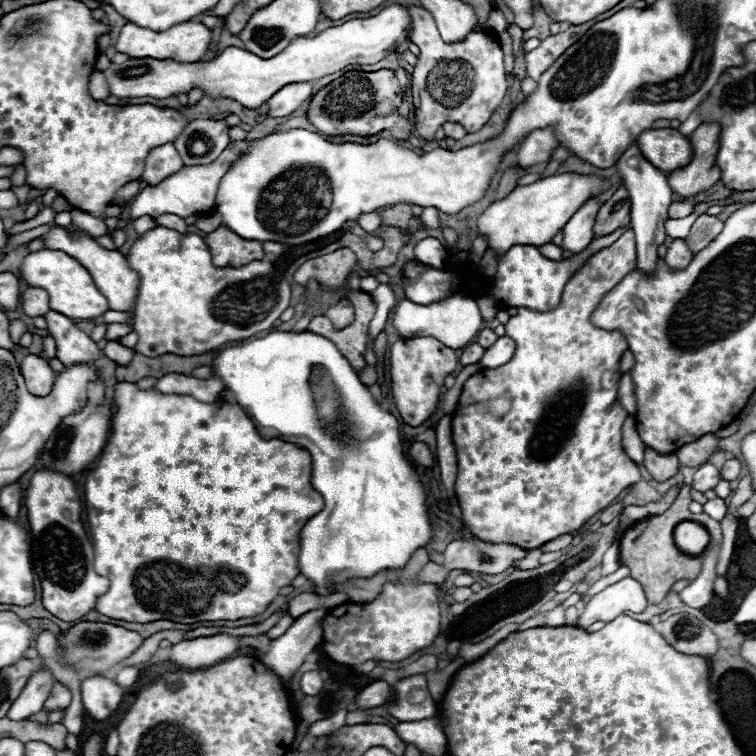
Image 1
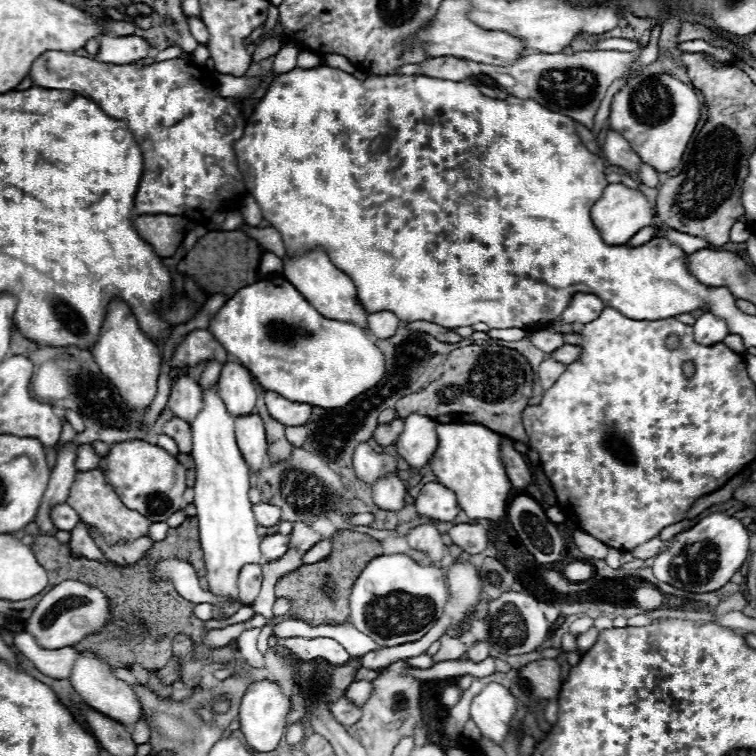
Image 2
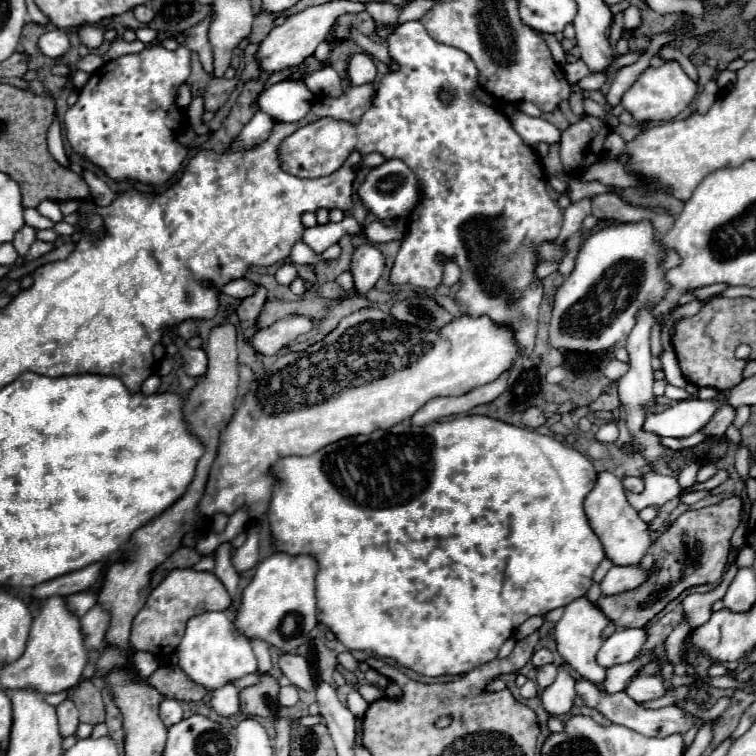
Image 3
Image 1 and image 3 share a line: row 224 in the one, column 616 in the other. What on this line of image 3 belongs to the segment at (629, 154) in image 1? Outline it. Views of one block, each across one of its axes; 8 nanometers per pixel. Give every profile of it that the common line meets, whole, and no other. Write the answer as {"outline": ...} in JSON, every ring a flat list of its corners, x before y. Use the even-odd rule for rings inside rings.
{"outline":[[622,628,616,630,600,648,596,660,600,666,608,668,614,664,632,662,646,642,646,628]]}

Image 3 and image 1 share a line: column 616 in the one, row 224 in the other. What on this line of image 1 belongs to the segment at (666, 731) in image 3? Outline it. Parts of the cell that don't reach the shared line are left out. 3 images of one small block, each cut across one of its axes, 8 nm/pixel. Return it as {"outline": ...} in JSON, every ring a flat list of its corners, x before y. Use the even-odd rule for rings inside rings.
{"outline":[[702,214,690,228,690,234,686,238,686,244,690,246,690,250,696,254,702,248,706,248,720,232,722,232,724,222,718,216,706,216]]}

